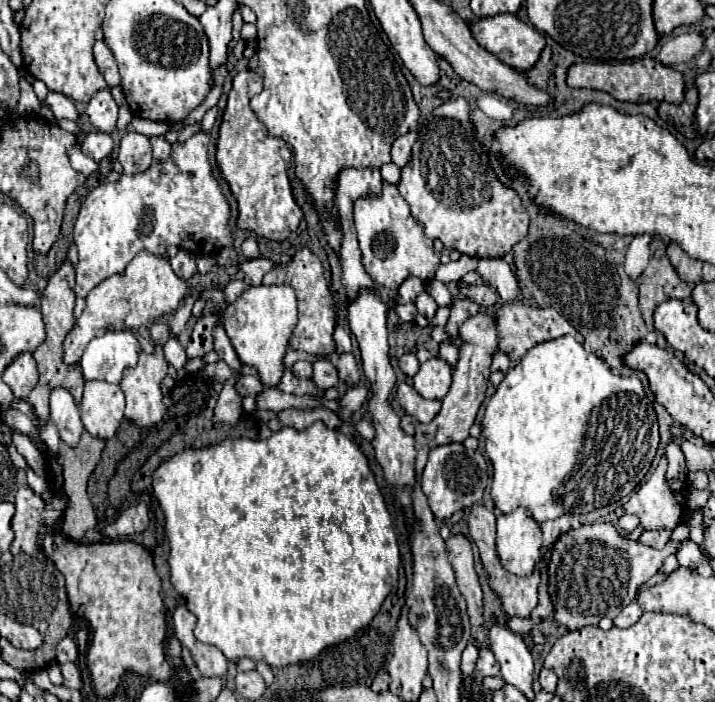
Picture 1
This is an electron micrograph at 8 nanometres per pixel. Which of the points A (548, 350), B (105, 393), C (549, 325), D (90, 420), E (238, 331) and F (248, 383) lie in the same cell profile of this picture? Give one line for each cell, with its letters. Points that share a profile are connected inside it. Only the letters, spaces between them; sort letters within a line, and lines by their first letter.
A
B D
C
E
F

